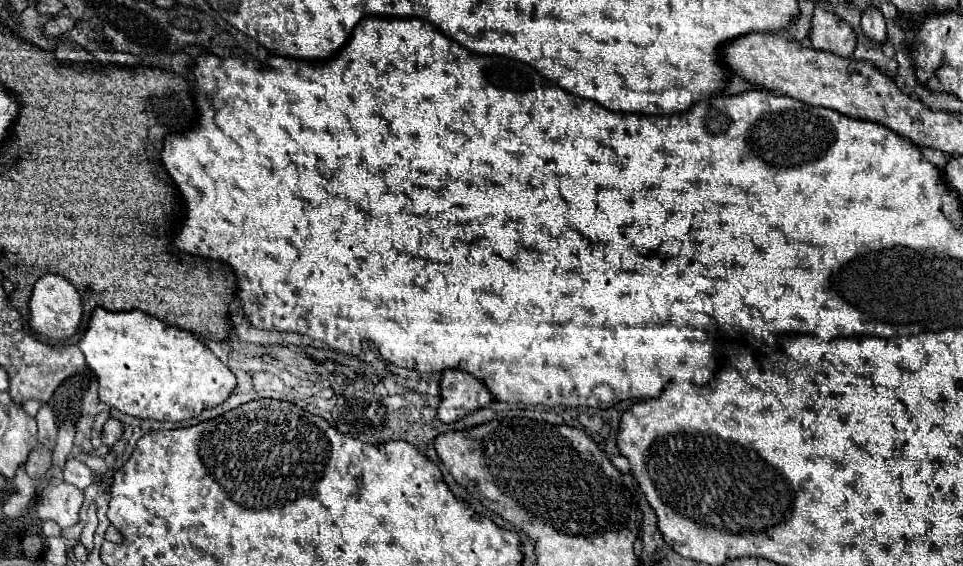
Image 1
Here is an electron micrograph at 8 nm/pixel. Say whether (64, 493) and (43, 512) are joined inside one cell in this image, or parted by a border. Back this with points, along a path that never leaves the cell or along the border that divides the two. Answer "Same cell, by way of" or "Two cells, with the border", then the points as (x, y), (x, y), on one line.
Same cell, by way of (58, 507)

